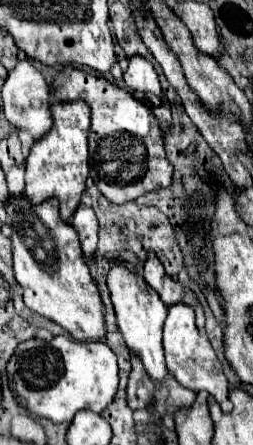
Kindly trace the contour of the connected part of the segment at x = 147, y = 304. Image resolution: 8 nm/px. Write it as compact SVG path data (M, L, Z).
M119 262L111 264L111 270L107 274L107 286L111 292L111 302L115 306L119 330L121 330L131 354L141 356L145 370L149 372L149 376L153 380L163 380L167 374L167 366L165 366L165 358L163 358L161 332L163 332L163 322L167 318L167 304L145 282L145 278L141 274L131 272L125 264L119 264Z

